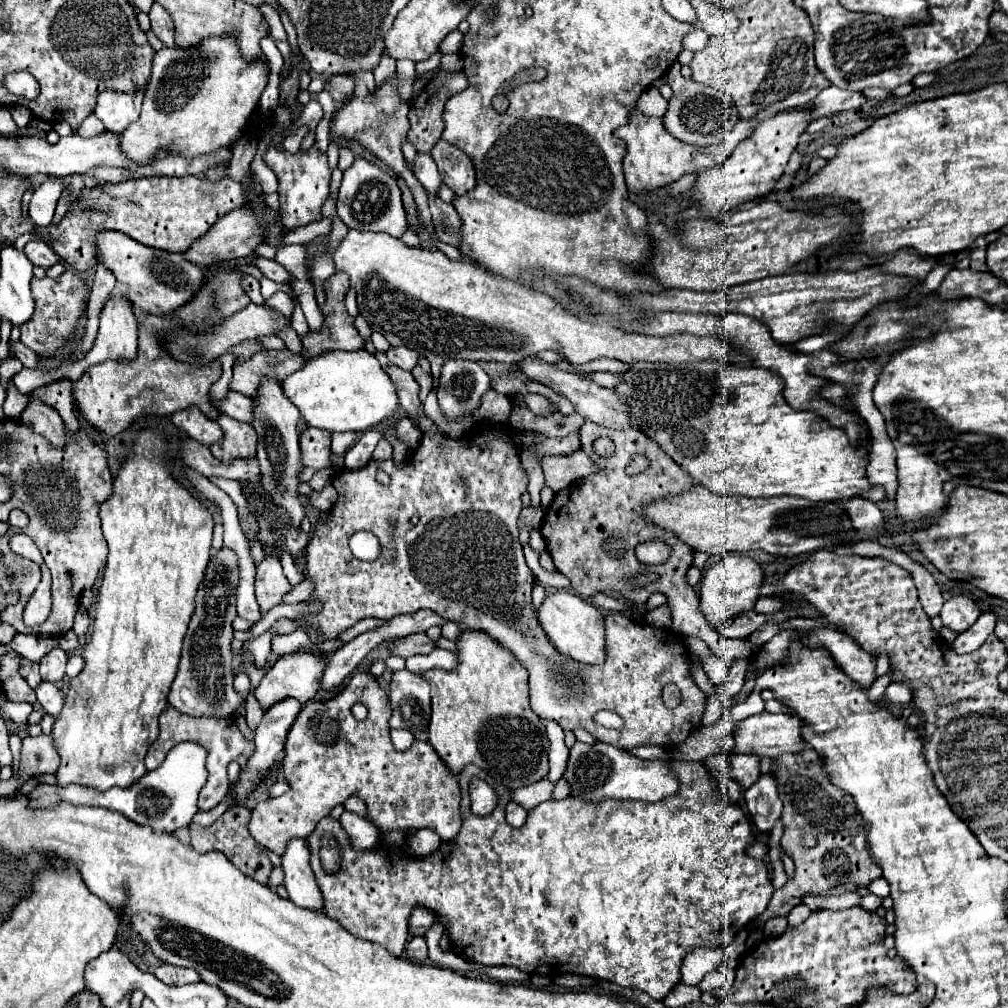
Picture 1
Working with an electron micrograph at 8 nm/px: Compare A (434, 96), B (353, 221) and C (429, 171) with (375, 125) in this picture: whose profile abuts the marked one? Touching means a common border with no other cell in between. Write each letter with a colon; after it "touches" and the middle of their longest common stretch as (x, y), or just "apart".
A: touches (408, 120)
B: touches (393, 173)
C: touches (418, 179)

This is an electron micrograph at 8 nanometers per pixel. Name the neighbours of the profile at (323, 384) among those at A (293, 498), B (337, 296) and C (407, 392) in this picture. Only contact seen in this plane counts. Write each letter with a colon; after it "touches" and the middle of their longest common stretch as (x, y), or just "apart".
A: touches (290, 401)
B: touches (336, 349)
C: touches (389, 379)

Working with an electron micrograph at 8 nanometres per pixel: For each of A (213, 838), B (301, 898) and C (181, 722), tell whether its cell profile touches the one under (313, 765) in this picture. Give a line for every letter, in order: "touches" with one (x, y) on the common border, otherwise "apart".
A: touches (250, 831)
B: touches (289, 841)
C: apart

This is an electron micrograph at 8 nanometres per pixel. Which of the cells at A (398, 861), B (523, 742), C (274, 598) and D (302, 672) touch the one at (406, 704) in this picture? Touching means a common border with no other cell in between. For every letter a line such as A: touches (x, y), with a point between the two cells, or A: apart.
A: apart
B: touches (430, 699)
C: apart
D: apart

